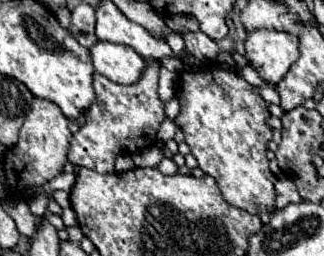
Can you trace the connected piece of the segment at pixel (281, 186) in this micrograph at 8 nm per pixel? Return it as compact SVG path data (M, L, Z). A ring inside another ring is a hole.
M287 177L277 179L275 191L277 191L277 201L275 201L275 207L277 207L277 209L287 207L289 203L299 203L299 201L303 201L301 195L297 193L297 187L295 187L293 181L287 179Z

